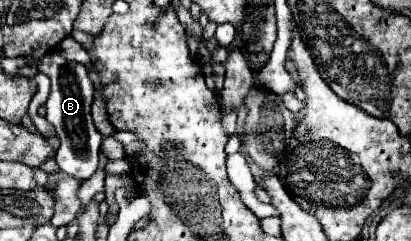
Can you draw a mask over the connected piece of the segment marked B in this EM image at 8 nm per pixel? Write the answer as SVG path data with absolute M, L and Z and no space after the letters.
M45 57L39 61L39 71L51 77L51 93L47 99L47 115L45 119L55 127L55 135L61 141L61 147L57 149L55 161L63 173L69 173L73 177L79 177L81 181L89 179L97 169L97 153L99 153L99 141L103 135L95 129L91 119L91 103L95 87L89 79L87 67L83 63L67 61L63 57Z

